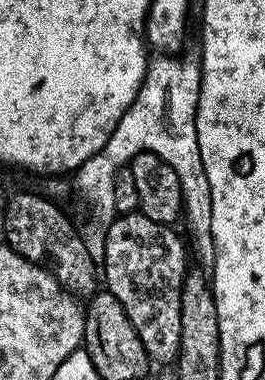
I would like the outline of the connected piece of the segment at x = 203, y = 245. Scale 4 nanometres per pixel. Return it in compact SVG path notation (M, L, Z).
M158 55L155 56L148 64L146 69L145 80L141 85L141 89L137 93L137 97L133 99L132 105L129 106L129 109L125 111L124 117L116 125L116 129L113 130L112 137L105 142L101 150L97 151L88 161L84 161L81 167L77 168L76 176L78 175L78 191L80 194L86 198L86 211L90 214L90 220L86 223L86 228L83 226L81 228L80 234L83 239L86 241L86 248L88 253L95 257L101 257L104 253L104 245L106 244L106 230L110 228L112 220L117 218L117 211L115 209L115 177L119 170L123 170L134 157L138 156L140 152L152 152L153 155L160 157L165 161L166 164L172 165L172 169L176 171L176 175L180 177L182 182L182 193L184 196L184 223L187 223L190 229L190 239L188 235L188 247L191 252L194 251L198 254L198 259L203 263L201 266L206 269L213 268L214 266L214 238L212 237L212 189L208 185L208 177L206 176L206 170L202 164L202 158L200 157L200 147L198 134L196 133L196 121L195 115L198 112L199 107L199 93L200 85L202 84L202 69L199 65L199 62L194 58L194 60L186 57L184 59L178 59L182 57L177 57L174 55Z

